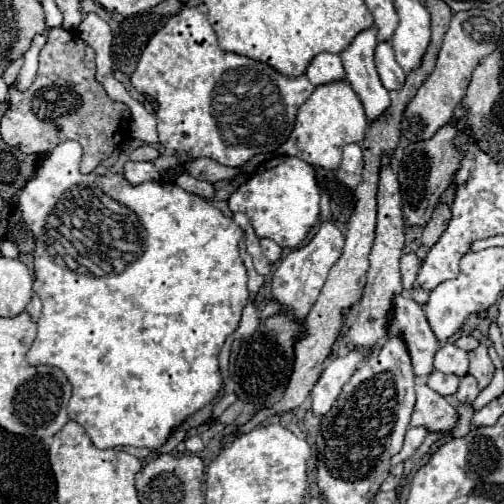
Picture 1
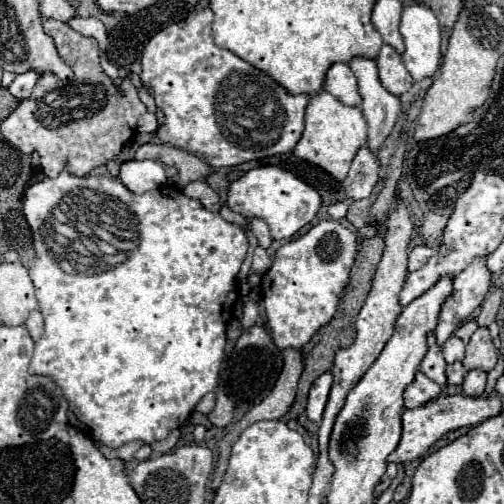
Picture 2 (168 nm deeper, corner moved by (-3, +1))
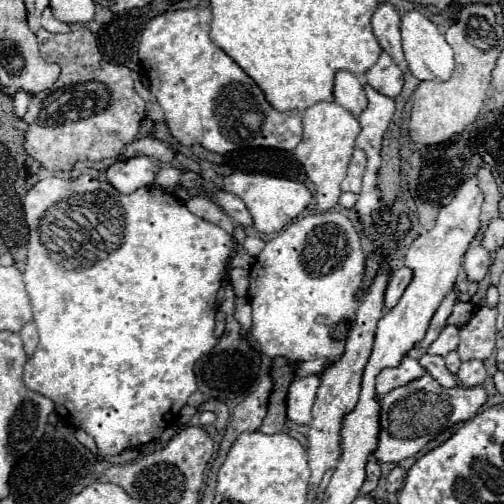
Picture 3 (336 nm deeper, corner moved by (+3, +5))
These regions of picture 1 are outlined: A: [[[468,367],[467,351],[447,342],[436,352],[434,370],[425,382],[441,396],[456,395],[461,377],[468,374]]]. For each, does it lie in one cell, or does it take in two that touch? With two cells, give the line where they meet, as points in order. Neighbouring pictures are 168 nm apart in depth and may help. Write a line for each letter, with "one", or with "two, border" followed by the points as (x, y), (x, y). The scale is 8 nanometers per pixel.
A: two, border (434, 369), (436, 368), (445, 373), (454, 373), (460, 377)

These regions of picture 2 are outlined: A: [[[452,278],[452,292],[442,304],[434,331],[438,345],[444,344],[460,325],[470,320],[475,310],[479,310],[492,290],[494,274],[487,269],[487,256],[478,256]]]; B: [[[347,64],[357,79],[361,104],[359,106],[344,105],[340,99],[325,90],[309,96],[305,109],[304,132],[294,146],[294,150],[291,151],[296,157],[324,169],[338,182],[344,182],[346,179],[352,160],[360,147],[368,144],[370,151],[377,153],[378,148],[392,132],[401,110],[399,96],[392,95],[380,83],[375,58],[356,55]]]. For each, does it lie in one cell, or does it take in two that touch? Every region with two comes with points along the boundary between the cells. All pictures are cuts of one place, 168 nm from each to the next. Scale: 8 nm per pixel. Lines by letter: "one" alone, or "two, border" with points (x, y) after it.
A: one
B: two, border (359, 106), (366, 123), (367, 143)

